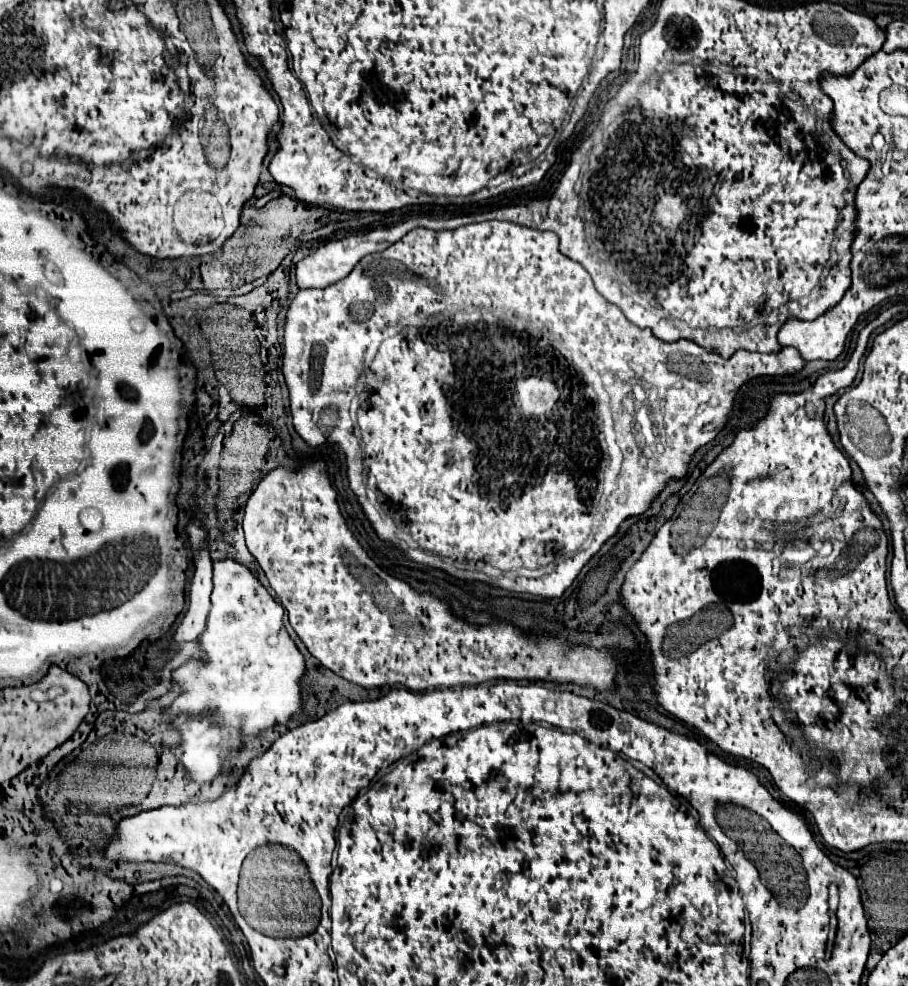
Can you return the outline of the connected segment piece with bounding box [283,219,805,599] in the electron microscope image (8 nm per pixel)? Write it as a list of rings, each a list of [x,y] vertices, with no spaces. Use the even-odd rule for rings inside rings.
[[[497,219],[485,221],[485,223],[471,223],[465,227],[457,227],[453,231],[431,231],[423,227],[409,231],[403,239],[387,247],[383,253],[363,257],[363,261],[359,261],[359,265],[345,279],[333,283],[331,287],[299,291],[297,297],[291,301],[287,321],[285,321],[285,333],[283,333],[283,375],[289,387],[293,425],[297,433],[311,447],[327,442],[327,429],[333,429],[329,441],[343,447],[347,455],[349,485],[355,491],[359,503],[363,505],[363,511],[377,535],[391,545],[397,546],[399,539],[396,538],[401,533],[399,525],[395,523],[387,509],[388,506],[379,505],[379,495],[377,495],[377,489],[379,489],[379,493],[387,497],[405,515],[409,531],[413,539],[417,541],[417,545],[441,555],[439,557],[420,548],[415,548],[414,552],[405,552],[405,547],[398,547],[401,548],[398,551],[405,558],[435,569],[438,569],[437,561],[443,558],[448,563],[448,573],[457,573],[457,570],[482,572],[507,592],[517,593],[516,595],[527,593],[543,599],[560,598],[567,587],[572,585],[583,565],[599,551],[599,547],[611,535],[615,535],[617,527],[629,515],[643,513],[649,507],[649,503],[655,499],[655,495],[663,489],[667,479],[671,477],[679,479],[687,473],[687,463],[691,461],[691,455],[699,447],[715,439],[717,431],[725,425],[725,419],[731,413],[735,393],[747,379],[761,377],[761,375],[793,375],[803,365],[805,361],[791,347],[781,347],[781,351],[777,353],[735,351],[729,359],[725,359],[719,353],[707,351],[705,347],[699,347],[697,343],[687,341],[687,339],[681,339],[675,343],[659,341],[651,333],[651,329],[639,329],[637,325],[627,321],[627,317],[615,305],[611,305],[607,299],[603,299],[603,295],[599,295],[599,291],[595,289],[591,281],[591,275],[585,271],[579,271],[579,263],[565,257],[559,251],[559,237],[553,231],[535,231],[529,227],[519,227],[515,223],[497,221]],[[403,319],[411,319],[411,325],[417,325],[417,329],[407,329],[403,337],[387,337],[387,347],[383,347],[383,341],[379,341],[381,331],[391,329],[391,325],[399,325]],[[365,351],[367,355],[373,355],[371,361],[367,363],[363,363]],[[361,375],[365,375],[365,391],[359,395],[363,399],[363,405],[359,407],[357,417],[353,417],[355,419],[355,429],[353,429],[353,421],[349,421],[349,377],[361,379]],[[399,381],[423,381],[423,385],[399,385]],[[363,429],[371,429],[373,433],[375,429],[379,431],[393,429],[389,431],[393,433],[393,437],[371,437],[371,433],[365,431],[363,439],[367,441],[367,445],[365,445],[365,457],[363,457],[363,445],[361,445]]]

